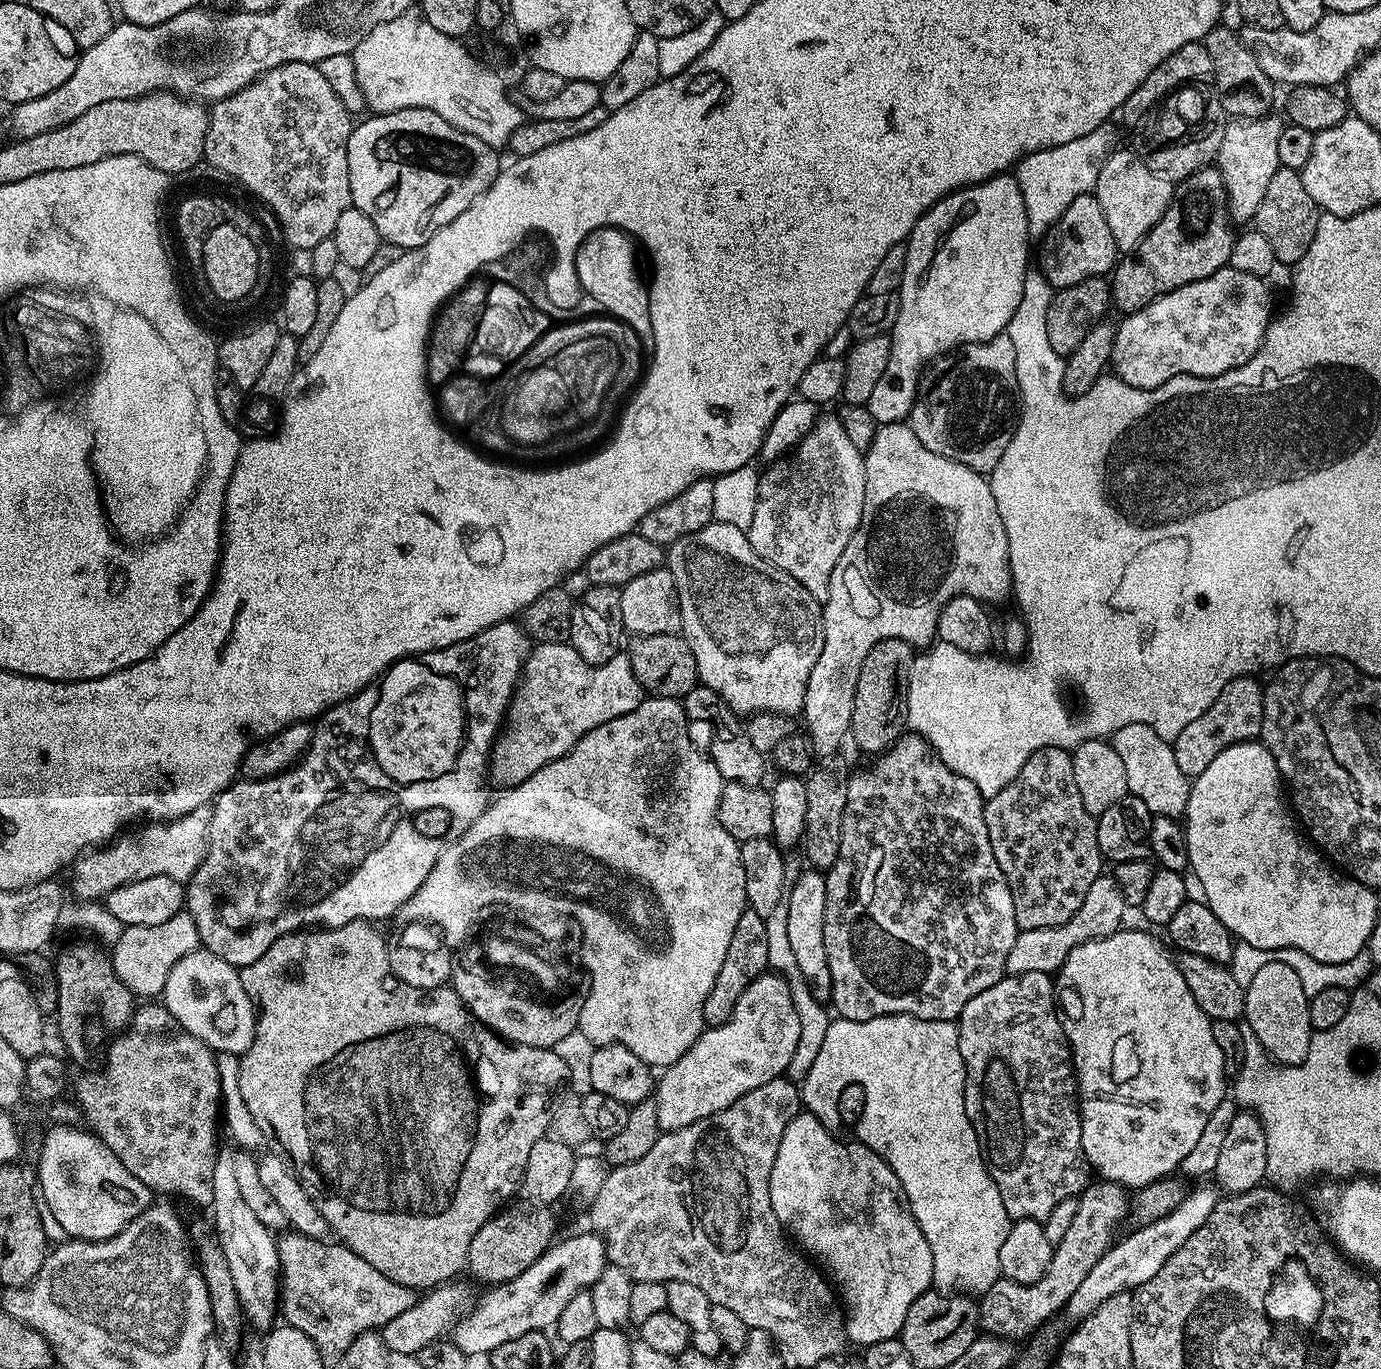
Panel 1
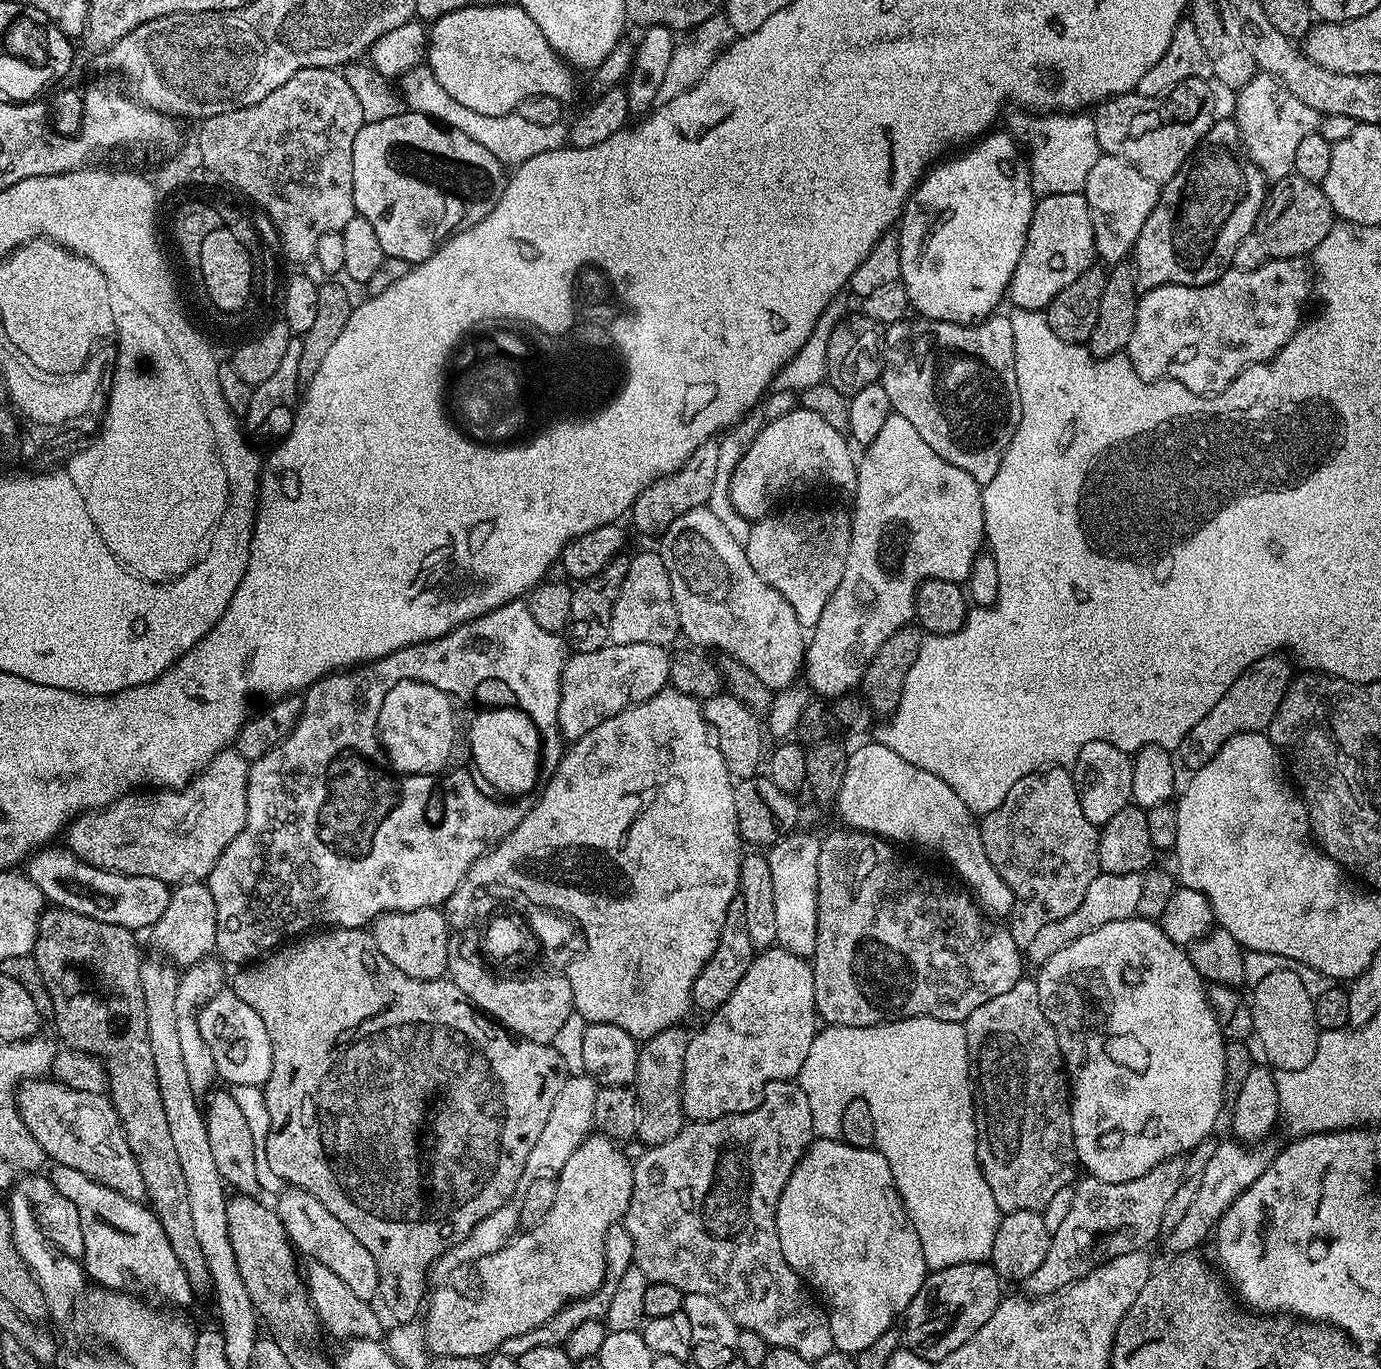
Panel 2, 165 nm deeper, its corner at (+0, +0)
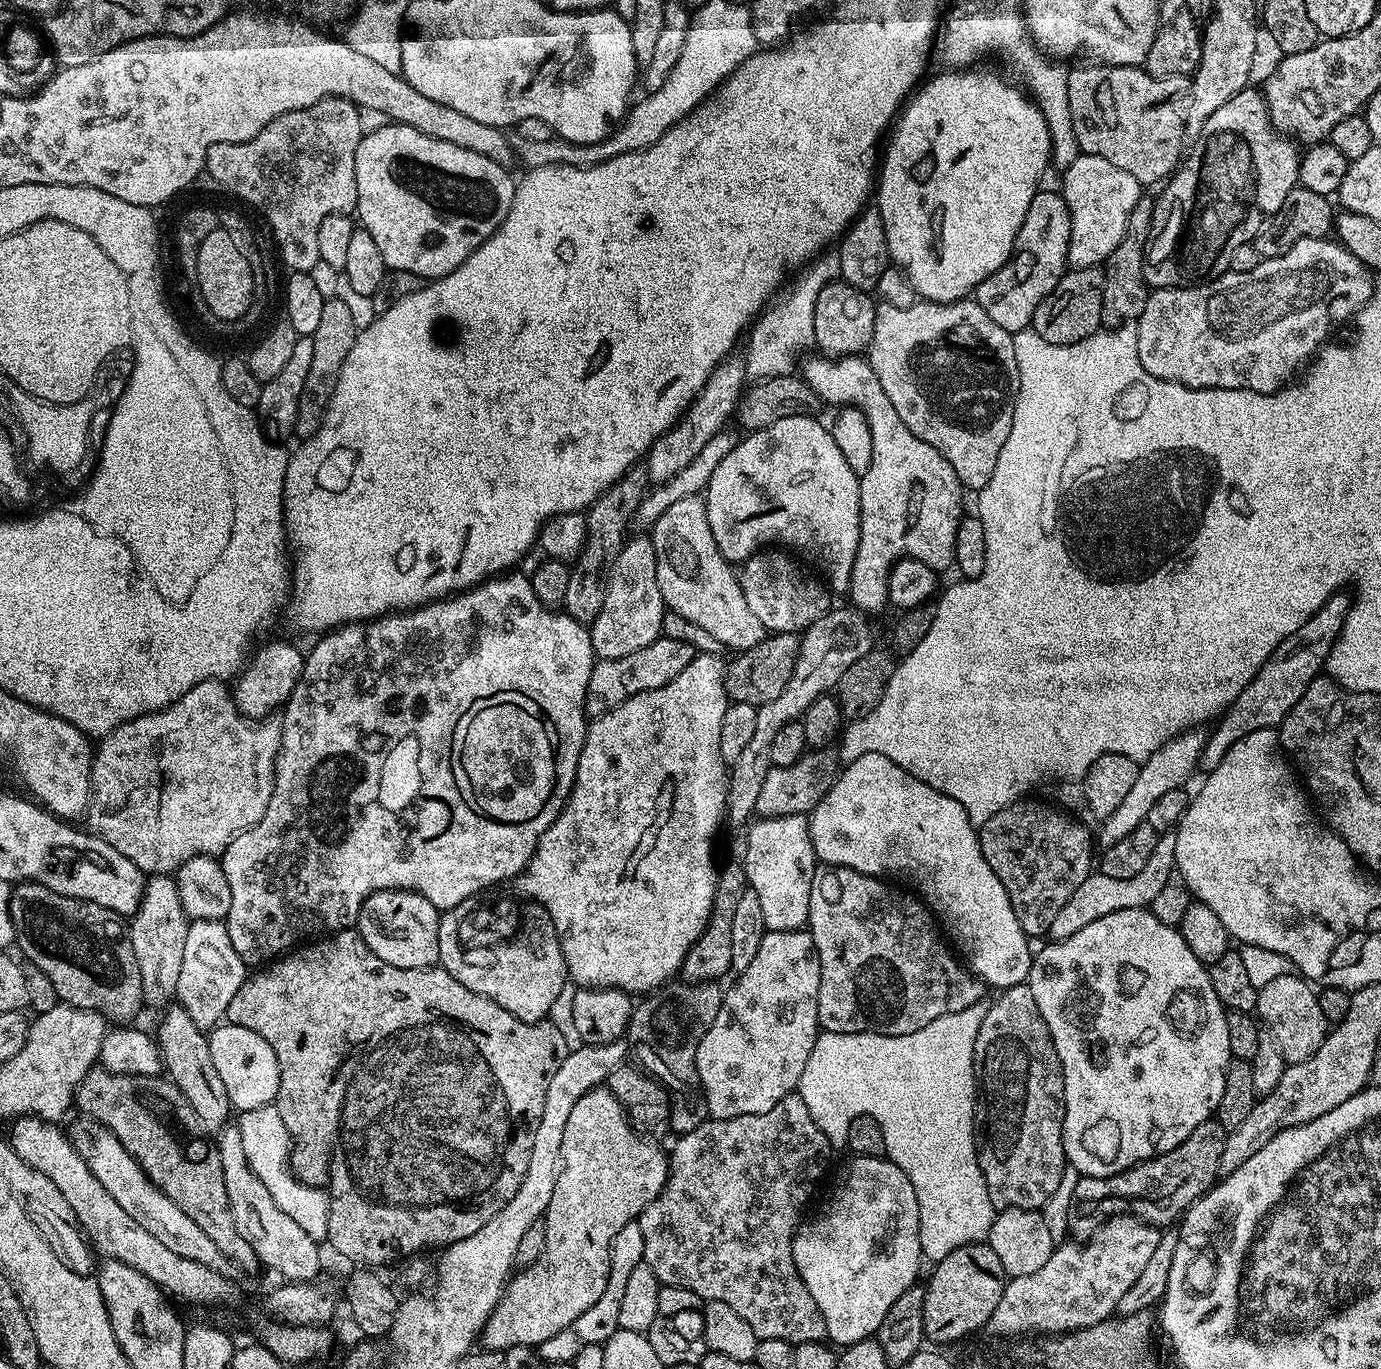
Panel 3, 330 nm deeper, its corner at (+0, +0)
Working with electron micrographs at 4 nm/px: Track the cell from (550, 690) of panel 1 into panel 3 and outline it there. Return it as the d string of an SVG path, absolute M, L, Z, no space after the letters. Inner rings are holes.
M665 635L660 639L650 642L642 650L634 650L634 654L626 654L626 658L610 658L609 660L597 659L592 666L590 682L586 686L584 711L589 717L595 718L614 710L622 702L634 698L634 694L642 694L646 690L658 690L658 686L666 686L697 656L694 646L686 642L672 641Z

